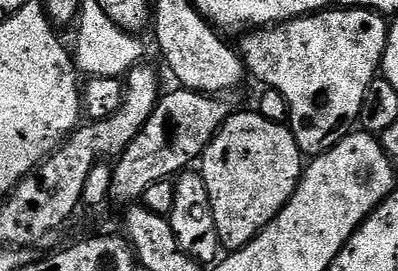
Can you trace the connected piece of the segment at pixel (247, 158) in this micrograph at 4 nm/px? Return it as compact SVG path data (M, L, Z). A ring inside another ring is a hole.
M255 110L244 111L241 115L229 114L224 120L212 138L212 144L204 150L198 170L206 181L206 193L210 193L210 209L214 209L214 225L218 225L221 248L234 252L258 237L260 230L270 225L270 221L274 221L274 217L290 201L300 184L302 156L300 146L285 124L266 121L266 117Z

